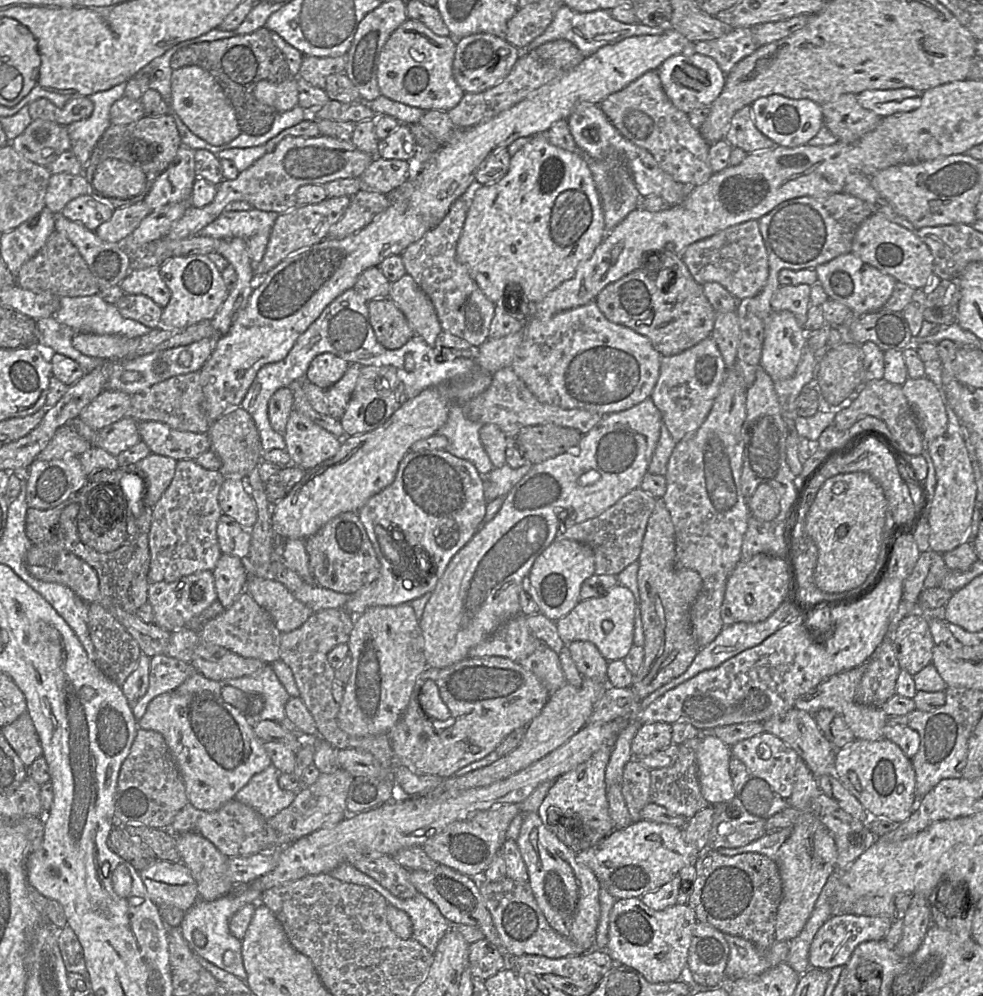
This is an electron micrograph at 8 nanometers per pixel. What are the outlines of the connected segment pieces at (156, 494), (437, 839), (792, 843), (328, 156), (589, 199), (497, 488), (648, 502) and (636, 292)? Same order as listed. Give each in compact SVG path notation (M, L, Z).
M150 453L137 463L146 474L143 495L147 505L153 507L158 502L175 475L176 465L175 459L154 453Z
M550 781L540 784L524 802L500 805L477 812L464 821L451 823L441 833L423 844L424 852L439 865L447 866L461 874L479 879L495 855L501 850L506 840L506 831L514 817L518 814L538 812L552 785L553 782Z
M799 759L789 805L799 812L790 836L779 847L775 863L782 884L782 896L775 922L775 940L791 941L803 929L829 875L835 868L837 848L828 828L811 812L811 800L821 794L815 776Z
M318 135L315 137L285 137L272 152L267 152L236 179L224 179L217 186L214 200L202 207L190 207L172 226L165 238L178 240L199 235L200 231L218 218L231 202L245 201L254 209L284 213L297 205L296 191L304 185L323 185L346 178L362 176L376 156L360 151L351 140L339 140Z
M538 134L531 137L530 141L511 157L509 170L502 179L495 183L475 186L471 191L465 223L457 243L456 259L468 269L469 274L478 284L479 288L493 303L496 303L501 297L504 300L507 293L517 291L524 300L535 305L561 283L573 278L577 267L592 256L606 235L600 195L587 162L584 160L584 155L554 146L547 140L545 135Z
M527 463L519 468L512 468L504 464L494 468L484 477L484 495L486 502L497 497L506 496L508 492L528 473L532 464Z
M634 489L595 518L562 529L558 539L569 539L590 546L594 553L595 574L617 575L629 564L638 560L648 520L654 510L656 498Z
M650 253L644 266L614 283L608 284L595 303L611 322L623 325L646 336L663 357L679 354L705 338L714 328L717 312L678 254Z

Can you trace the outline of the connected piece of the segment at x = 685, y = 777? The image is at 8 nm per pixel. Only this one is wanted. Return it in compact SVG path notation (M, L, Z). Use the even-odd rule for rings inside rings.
M698 737L684 741L678 745L678 757L672 765L650 770L650 801L664 807L674 815L682 816L686 819L692 818L699 811L710 805L702 796L698 779L696 753L699 743L700 738Z

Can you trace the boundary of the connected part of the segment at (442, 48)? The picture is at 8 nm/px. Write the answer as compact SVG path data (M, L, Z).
M407 19L389 35L381 49L377 66L381 95L424 111L454 108L465 94L453 75L455 49L456 39L451 35L439 36L422 22Z

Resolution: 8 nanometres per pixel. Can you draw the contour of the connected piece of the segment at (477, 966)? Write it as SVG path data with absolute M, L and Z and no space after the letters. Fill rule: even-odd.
M485 939L469 944L468 961L472 977L480 980L487 980L509 966L507 957Z

